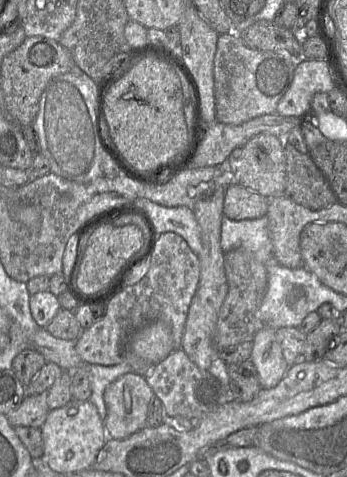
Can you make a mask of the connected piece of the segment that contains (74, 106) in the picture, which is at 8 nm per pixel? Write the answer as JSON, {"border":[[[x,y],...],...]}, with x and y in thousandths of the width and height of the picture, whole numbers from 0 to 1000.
{"border":[[[225,138],[150,164],[127,187],[92,262],[147,363],[225,384],[254,384],[297,369],[291,340],[303,314],[280,262],[282,187],[274,170]]]}

